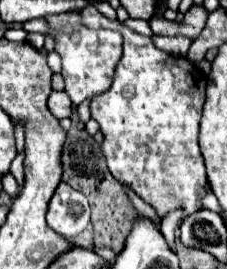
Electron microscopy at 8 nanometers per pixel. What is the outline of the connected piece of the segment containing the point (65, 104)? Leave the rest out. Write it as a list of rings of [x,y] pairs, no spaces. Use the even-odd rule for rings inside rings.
[[[51,92],[49,94],[49,110],[55,118],[65,118],[71,112],[71,100],[65,92]]]

